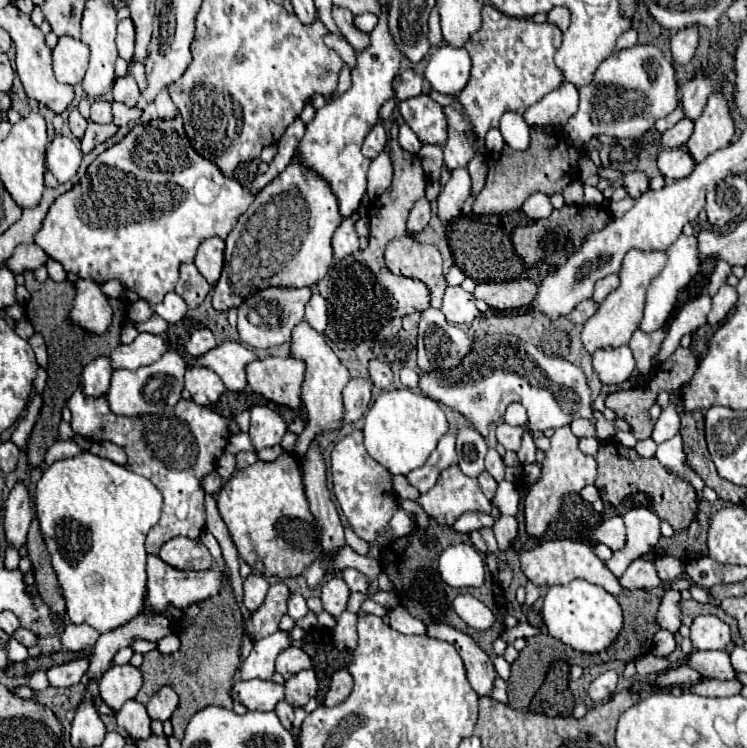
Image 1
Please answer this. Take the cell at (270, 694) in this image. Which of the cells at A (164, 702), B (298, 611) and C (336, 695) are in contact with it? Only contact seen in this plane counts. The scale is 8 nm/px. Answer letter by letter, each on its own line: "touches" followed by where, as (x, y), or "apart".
A: apart
B: apart
C: apart

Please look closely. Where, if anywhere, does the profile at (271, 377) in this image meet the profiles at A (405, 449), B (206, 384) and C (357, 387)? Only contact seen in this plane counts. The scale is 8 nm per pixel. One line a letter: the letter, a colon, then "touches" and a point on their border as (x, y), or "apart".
A: apart
B: apart
C: apart

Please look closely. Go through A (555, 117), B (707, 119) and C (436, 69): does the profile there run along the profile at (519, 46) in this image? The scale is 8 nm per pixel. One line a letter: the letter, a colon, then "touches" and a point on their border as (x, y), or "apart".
A: touches (543, 96)
B: apart
C: touches (464, 85)

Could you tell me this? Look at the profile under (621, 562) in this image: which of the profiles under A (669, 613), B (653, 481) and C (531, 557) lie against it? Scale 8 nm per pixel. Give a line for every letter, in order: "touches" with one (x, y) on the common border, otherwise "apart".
A: apart
B: touches (656, 514)
C: touches (610, 570)

